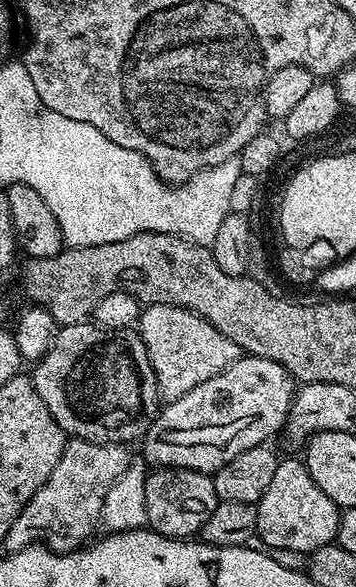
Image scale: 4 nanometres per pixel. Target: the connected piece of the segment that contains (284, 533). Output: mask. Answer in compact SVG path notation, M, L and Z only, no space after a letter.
M279 460L276 467L276 476L272 478L272 484L268 491L257 503L258 532L257 540L267 550L272 547L280 547L287 554L303 553L309 555L320 547L331 544L336 535L338 526L339 508L316 487L312 475L306 469L305 460L286 461Z

